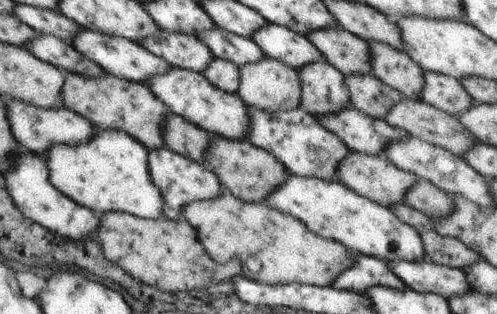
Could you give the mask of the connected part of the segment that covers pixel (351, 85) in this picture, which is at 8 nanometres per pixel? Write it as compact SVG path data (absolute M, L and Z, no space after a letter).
M373 74L346 76L346 86L350 90L351 105L371 118L385 120L391 108L403 98L402 93L390 85L383 84Z

